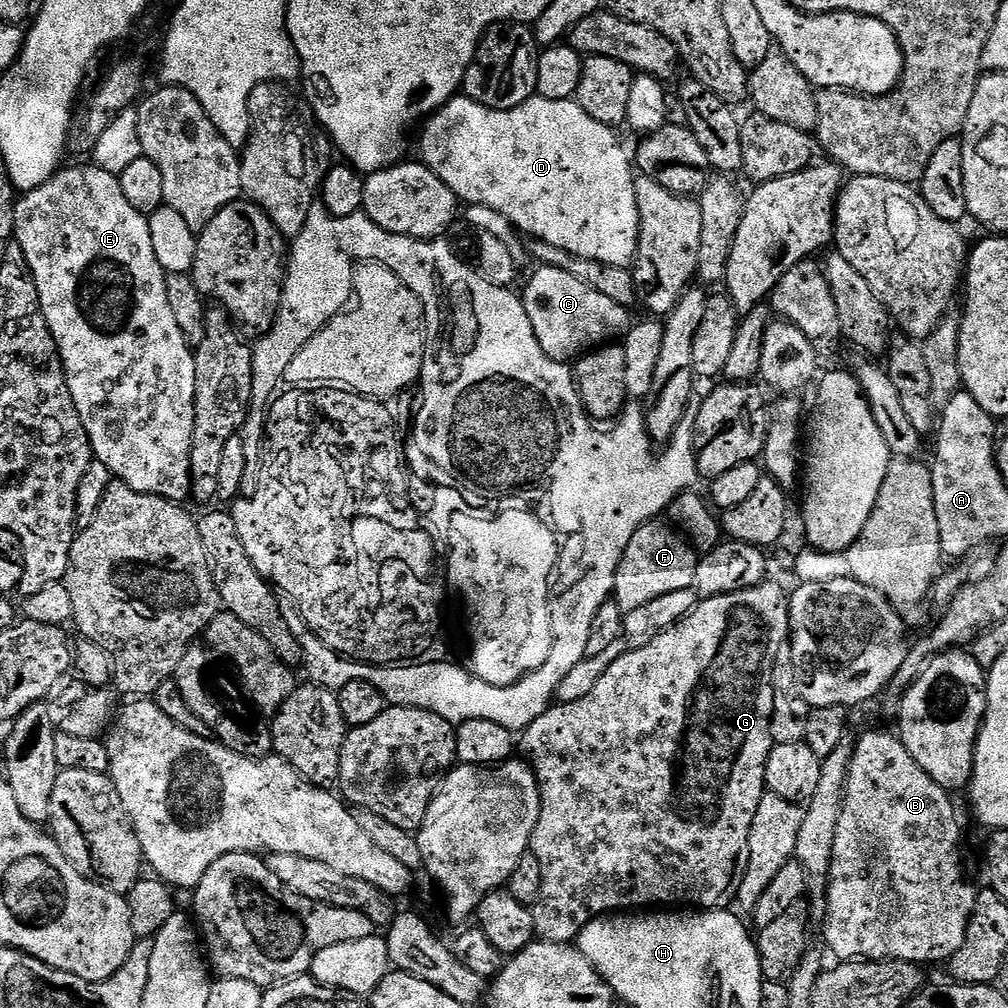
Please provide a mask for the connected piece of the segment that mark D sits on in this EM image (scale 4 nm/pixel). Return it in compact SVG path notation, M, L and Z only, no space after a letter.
M457 94L448 103L444 104L436 113L423 121L420 132L420 156L419 159L428 167L431 172L436 172L450 186L457 201L465 205L478 204L490 206L490 210L498 210L506 219L516 227L517 232L527 234L529 237L542 242L550 242L550 246L558 246L558 250L566 250L575 256L590 258L594 262L606 262L610 266L629 267L636 258L636 247L640 237L640 215L638 214L638 198L636 197L637 177L634 173L634 164L624 153L620 145L617 133L607 128L602 122L590 118L586 110L576 103L575 99L570 100L547 100L541 96L533 96L531 100L522 102L522 106L514 106L510 110L494 110L474 102L469 96Z

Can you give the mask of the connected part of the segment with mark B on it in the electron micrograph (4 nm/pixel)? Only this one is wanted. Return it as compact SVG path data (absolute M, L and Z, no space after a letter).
M868 732L861 740L855 741L856 749L850 762L848 781L844 787L844 805L842 806L842 818L838 818L838 834L834 834L834 858L832 869L828 875L828 915L823 917L824 940L828 948L840 962L849 960L905 960L911 964L929 966L951 960L952 956L962 946L966 938L968 923L974 910L974 902L978 891L977 885L972 885L964 877L964 852L960 849L960 839L964 832L960 829L960 816L952 805L949 789L938 786L918 762L906 750L906 746L900 741L899 735L888 732Z

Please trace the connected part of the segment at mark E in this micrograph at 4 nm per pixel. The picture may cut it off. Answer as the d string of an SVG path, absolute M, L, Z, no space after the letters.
M92 162L82 165L81 168L68 167L63 167L47 183L23 193L15 201L12 214L14 242L22 246L22 254L26 254L26 262L32 272L34 286L38 290L42 314L46 318L56 349L60 352L66 382L70 386L70 398L74 398L78 418L82 418L82 426L90 438L94 459L102 462L102 466L106 466L115 479L142 494L164 496L167 500L177 502L187 501L192 495L190 450L194 442L196 417L196 358L193 345L188 344L182 330L178 330L174 310L170 310L170 302L166 299L168 276L162 270L162 266L158 266L158 257L154 255L154 241L150 239L148 216L130 206L129 199L122 192L117 173L97 168Z

